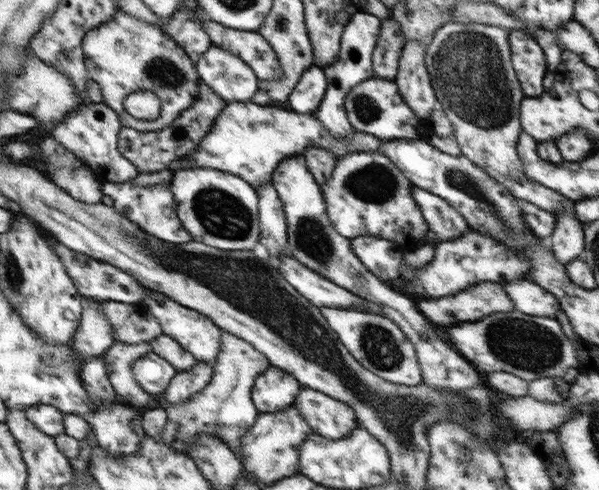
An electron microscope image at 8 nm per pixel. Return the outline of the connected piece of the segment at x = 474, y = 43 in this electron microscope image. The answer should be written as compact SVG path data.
M449 21L434 31L431 42L426 45L425 64L432 79L435 94L437 94L438 108L445 113L446 119L456 132L456 142L461 150L460 155L469 158L494 181L504 185L511 196L515 196L517 200L532 203L539 209L552 214L556 213L560 207L575 216L573 200L533 181L523 173L522 161L517 154L517 141L522 129L519 121L519 102L525 95L518 84L517 75L512 70L509 30L501 29L497 25Z

